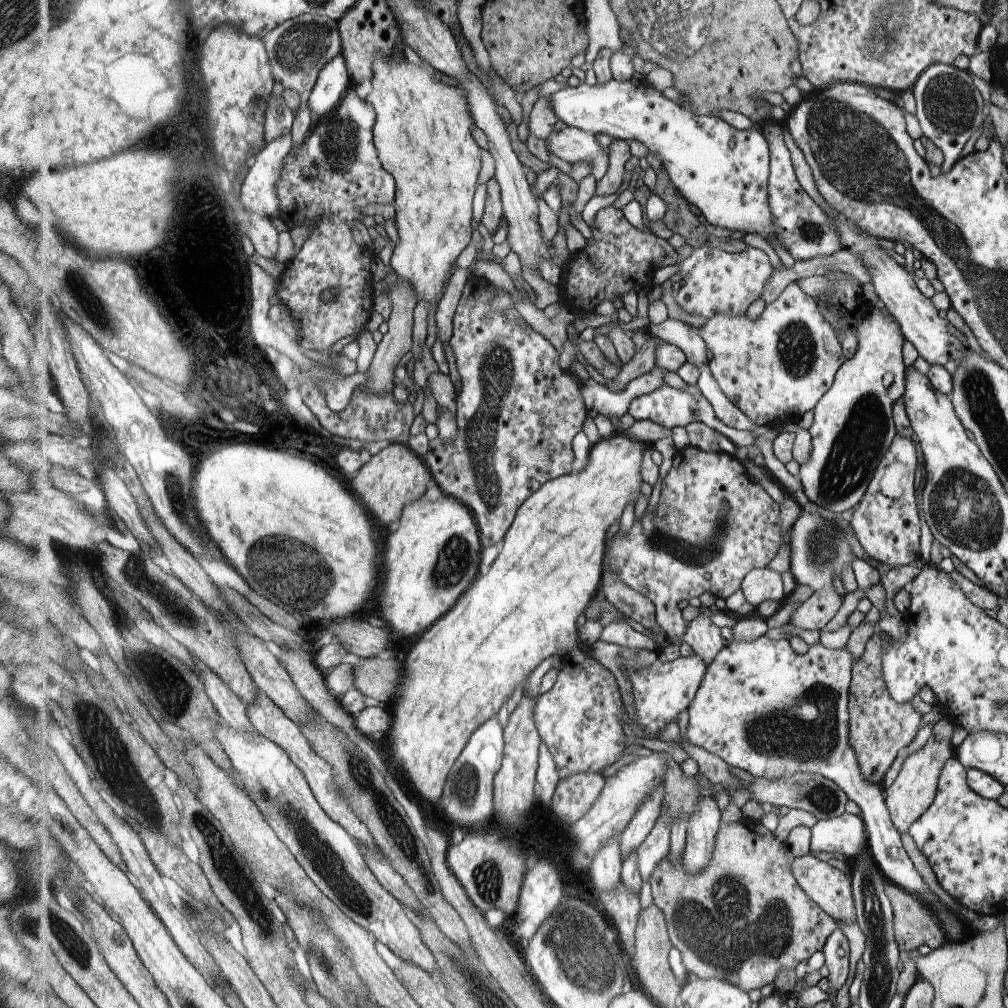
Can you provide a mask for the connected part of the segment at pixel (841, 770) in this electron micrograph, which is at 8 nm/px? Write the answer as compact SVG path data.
M767 636L749 642L733 640L726 644L717 658L706 670L702 687L691 706L688 708L689 724L686 731L687 740L693 746L701 746L722 758L727 764L741 768L754 777L767 780L781 780L802 772L820 774L833 780L845 790L850 800L854 801L862 811L862 817L870 837L869 850L877 861L883 876L891 880L895 886L907 890L922 898L931 914L937 918L935 923L940 927L946 940L957 941L964 937L965 930L958 915L954 915L937 896L925 886L911 860L907 858L901 838L891 824L883 804L883 787L872 784L859 766L859 754L851 744L850 728L850 686L853 679L854 657L846 647L833 650L825 648L821 643L810 646L807 654L799 654L792 647L789 639L771 640Z

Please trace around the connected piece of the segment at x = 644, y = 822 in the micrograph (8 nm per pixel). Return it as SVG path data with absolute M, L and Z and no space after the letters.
M663 780L655 788L655 792L647 796L643 806L637 810L637 816L634 816L631 824L625 829L623 840L621 840L621 858L623 861L627 860L631 856L631 852L635 852L645 842L645 838L653 830L659 820L665 794L667 792L665 792L665 780Z

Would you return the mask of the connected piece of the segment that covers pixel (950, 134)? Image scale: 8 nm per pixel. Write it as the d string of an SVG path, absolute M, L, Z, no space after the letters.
M939 63L930 64L919 75L917 82L911 88L911 94L914 98L914 116L919 128L922 135L927 140L931 140L942 152L943 160L940 164L939 174L945 174L951 170L963 144L983 122L981 95L973 85L967 70Z

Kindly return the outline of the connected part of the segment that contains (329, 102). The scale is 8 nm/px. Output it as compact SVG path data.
M341 52L321 70L313 92L306 97L315 119L333 112L352 84L354 81L349 73L347 58Z

